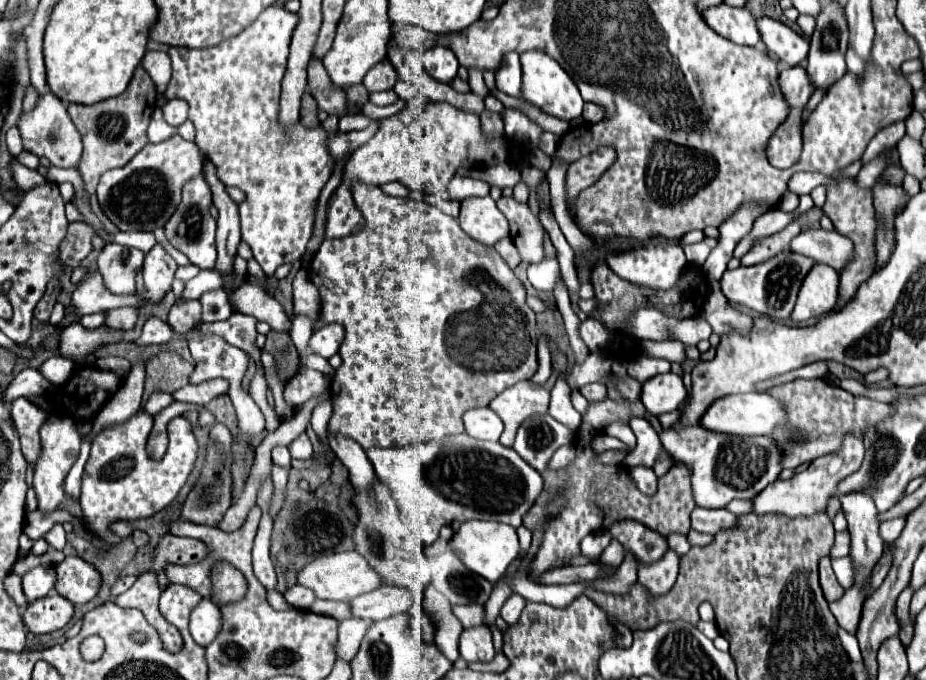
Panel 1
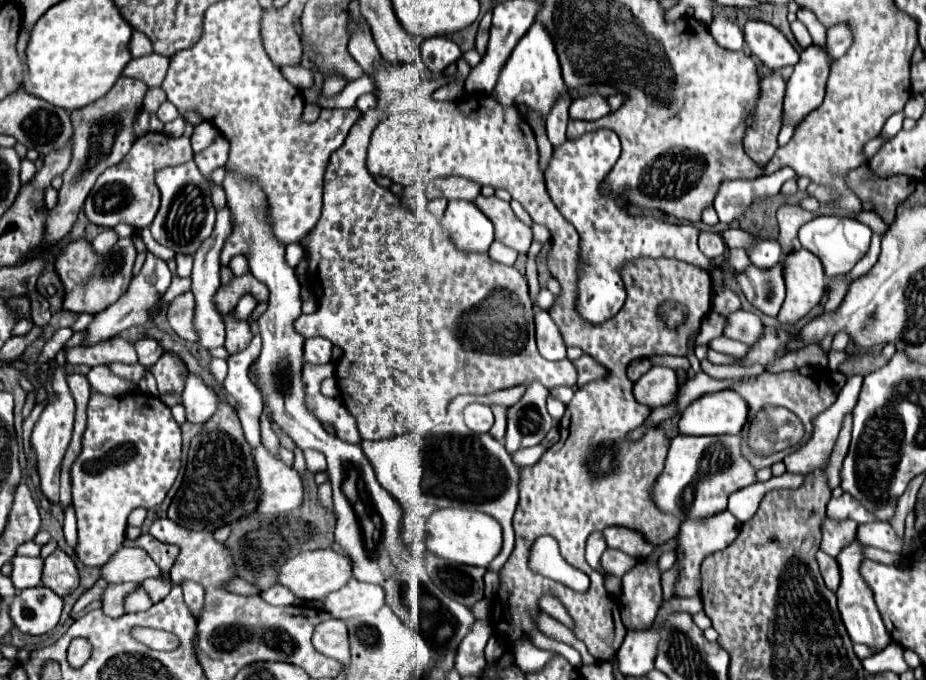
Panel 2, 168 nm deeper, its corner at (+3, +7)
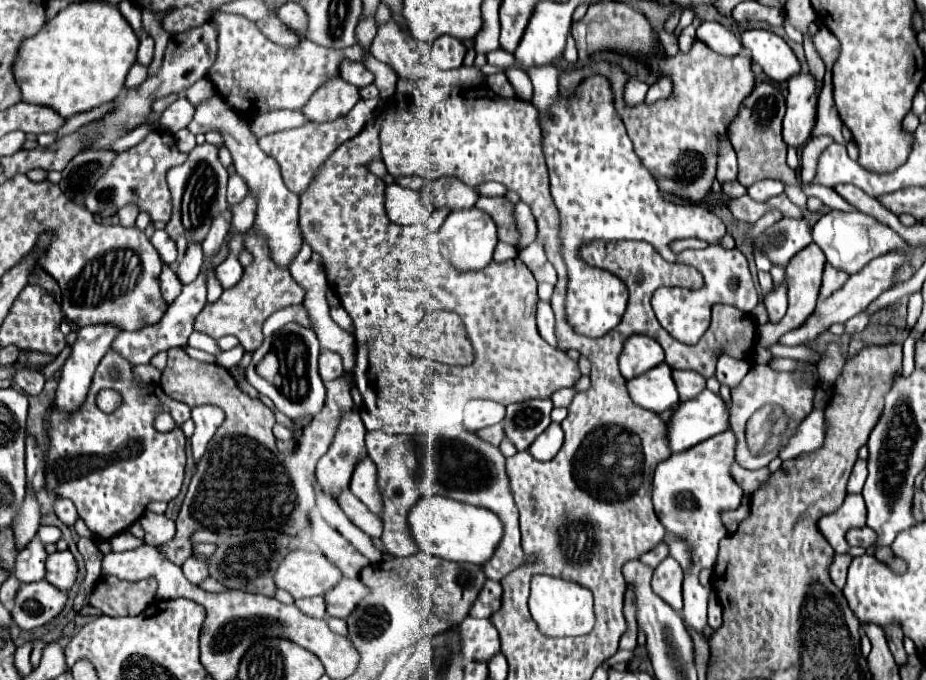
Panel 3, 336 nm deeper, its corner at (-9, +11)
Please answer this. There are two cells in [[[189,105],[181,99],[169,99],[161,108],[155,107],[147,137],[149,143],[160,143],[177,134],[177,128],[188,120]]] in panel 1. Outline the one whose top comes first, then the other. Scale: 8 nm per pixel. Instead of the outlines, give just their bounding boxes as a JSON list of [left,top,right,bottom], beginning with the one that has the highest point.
[[161,99,189,128],[147,106,177,143]]

